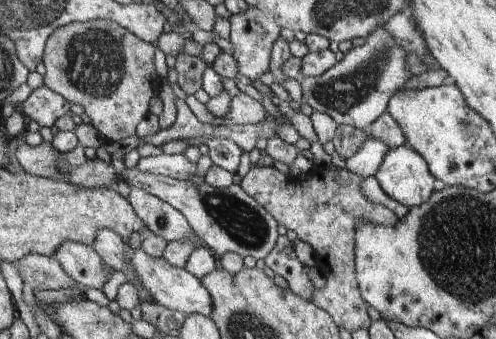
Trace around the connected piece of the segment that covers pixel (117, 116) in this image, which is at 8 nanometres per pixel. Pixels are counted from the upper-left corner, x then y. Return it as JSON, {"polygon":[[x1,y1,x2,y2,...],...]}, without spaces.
{"polygon":[[107,19,77,21,63,25,48,38,47,48,44,49,44,84,53,92,61,94,71,104,83,106,84,112,91,118,90,124,103,141,119,143,135,135,135,128,149,112,150,100,155,96,155,90,159,86,159,76,153,66,153,45,119,23]]}

